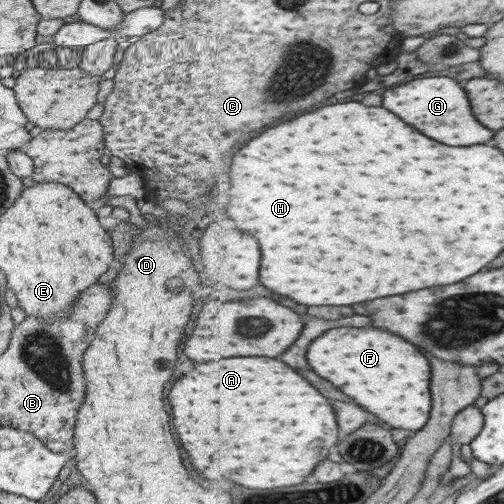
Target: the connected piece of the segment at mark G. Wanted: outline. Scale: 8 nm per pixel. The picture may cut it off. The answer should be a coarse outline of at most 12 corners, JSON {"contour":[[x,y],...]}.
{"contour":[[421,78],[383,106],[449,146],[485,144],[463,86]]}

